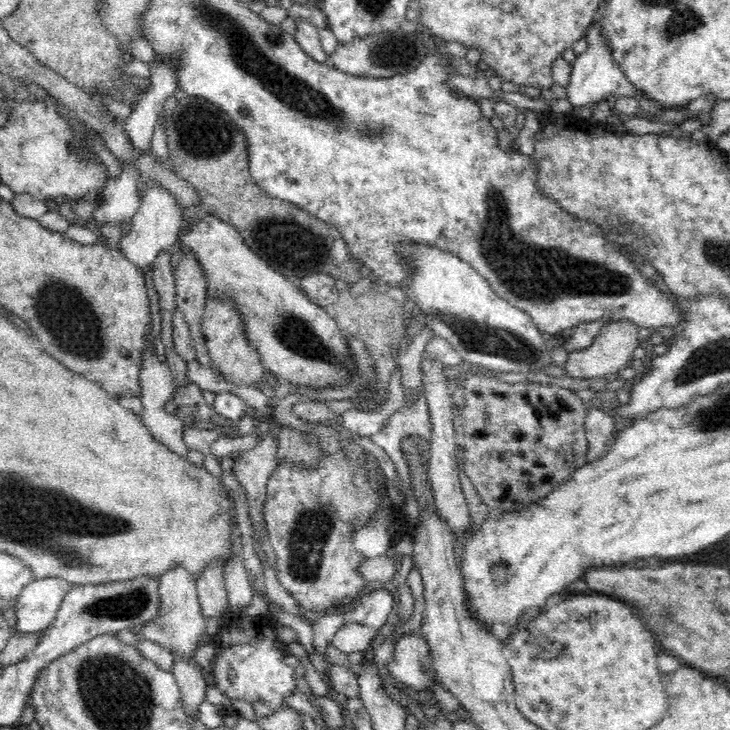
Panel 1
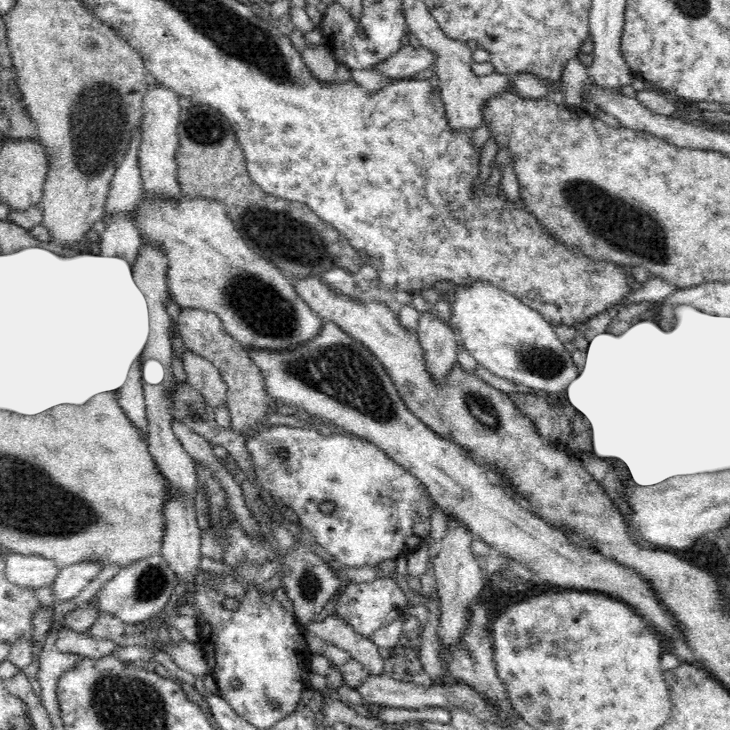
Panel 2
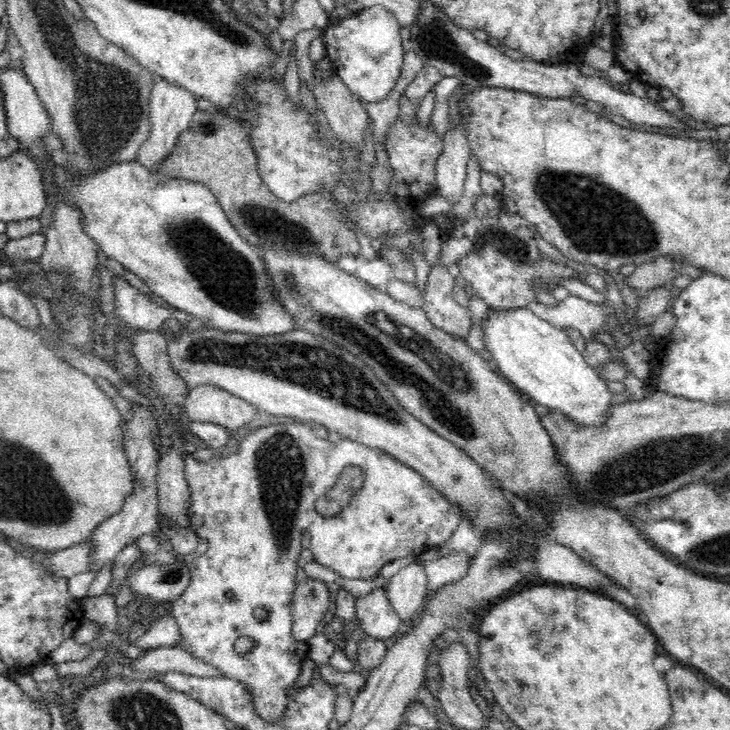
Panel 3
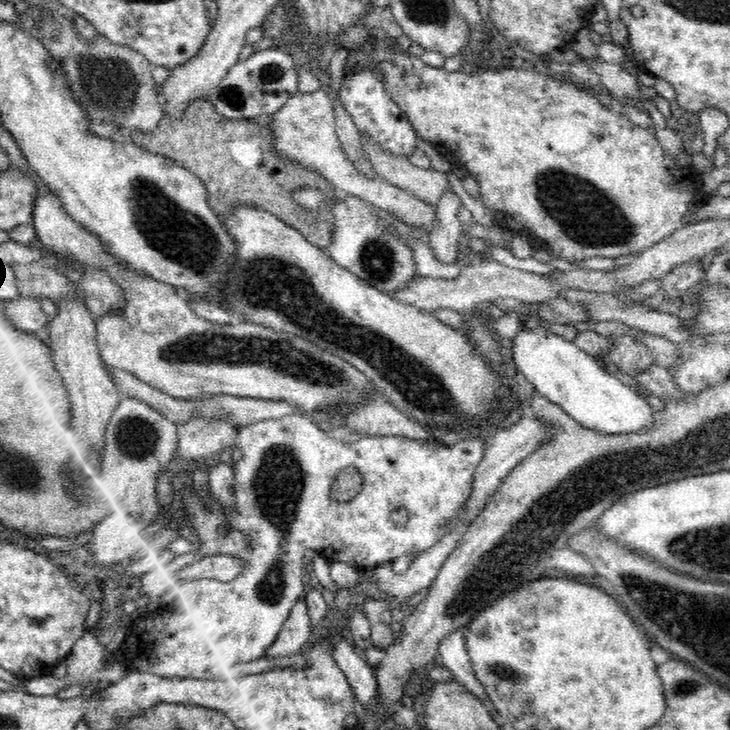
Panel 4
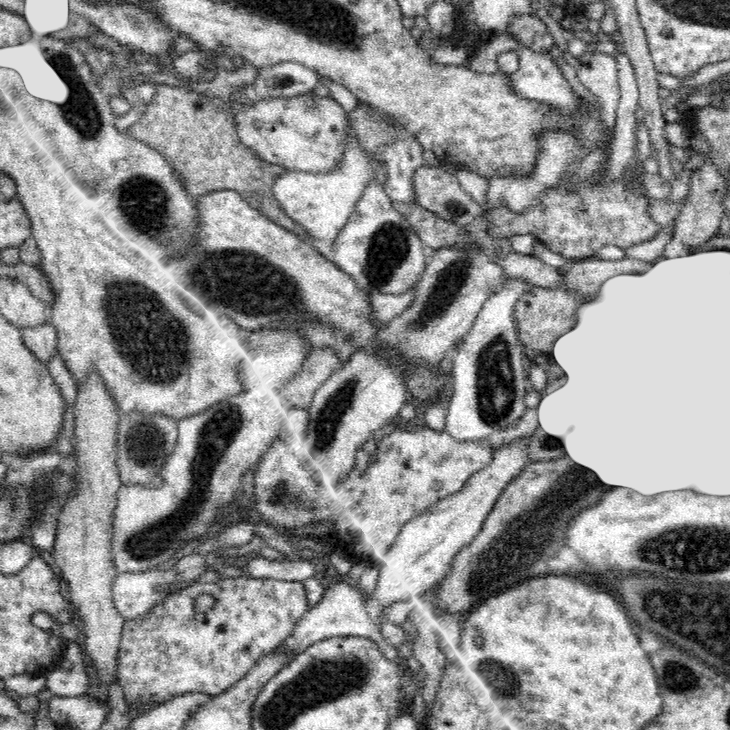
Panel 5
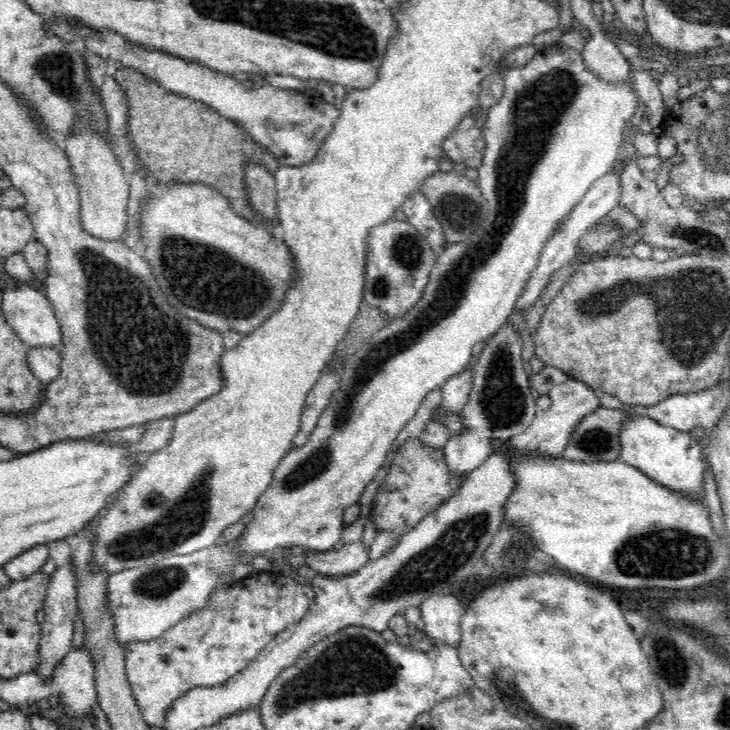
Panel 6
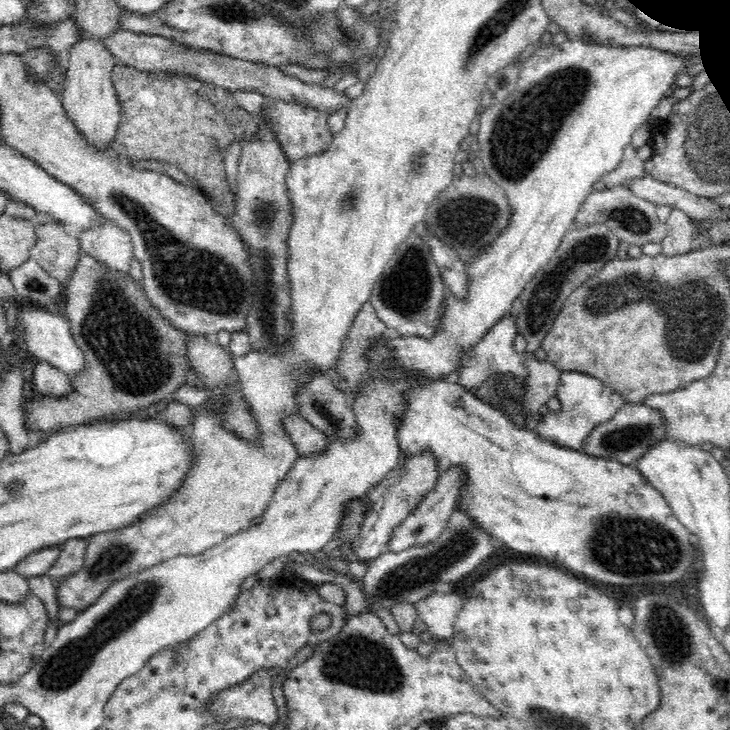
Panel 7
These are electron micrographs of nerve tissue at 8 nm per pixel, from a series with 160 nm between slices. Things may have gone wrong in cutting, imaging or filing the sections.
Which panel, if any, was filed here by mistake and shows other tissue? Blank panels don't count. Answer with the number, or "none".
none

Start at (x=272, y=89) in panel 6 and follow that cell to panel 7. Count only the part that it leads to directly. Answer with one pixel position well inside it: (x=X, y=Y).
(x=302, y=131)

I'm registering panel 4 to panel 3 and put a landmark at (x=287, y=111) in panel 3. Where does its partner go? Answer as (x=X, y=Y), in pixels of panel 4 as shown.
(x=284, y=108)

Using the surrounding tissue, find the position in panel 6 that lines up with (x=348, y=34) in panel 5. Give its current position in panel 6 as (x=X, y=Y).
(x=351, y=37)

